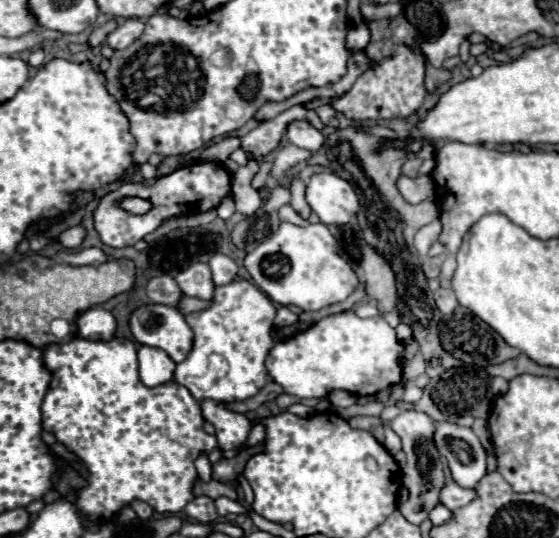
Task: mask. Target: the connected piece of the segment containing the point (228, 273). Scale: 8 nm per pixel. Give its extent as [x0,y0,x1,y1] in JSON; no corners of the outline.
[208,253,236,285]

